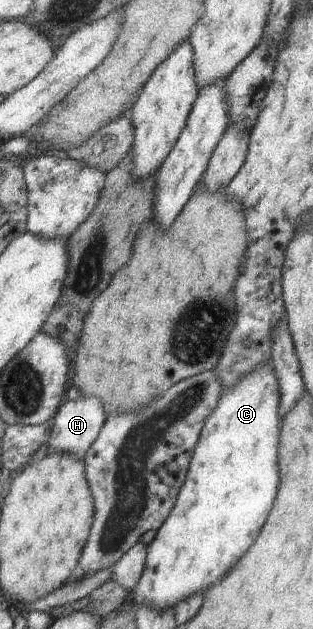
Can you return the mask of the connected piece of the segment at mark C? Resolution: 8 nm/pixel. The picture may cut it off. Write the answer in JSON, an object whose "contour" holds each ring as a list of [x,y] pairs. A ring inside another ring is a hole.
{"contour":[[[273,363],[258,366],[236,386],[221,394],[219,405],[200,433],[195,456],[179,500],[168,520],[156,531],[149,545],[146,570],[136,587],[134,600],[156,609],[176,607],[193,593],[212,588],[236,568],[239,560],[255,545],[276,502],[280,488],[280,381]]]}

